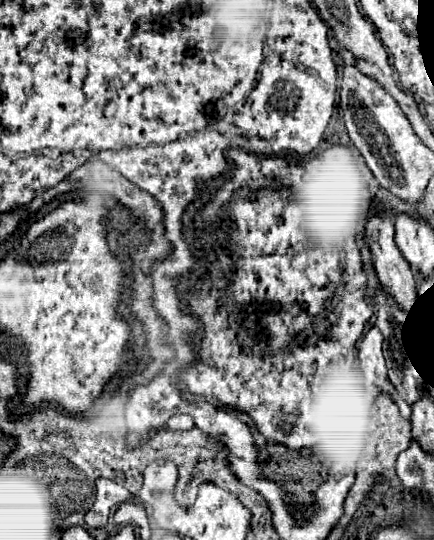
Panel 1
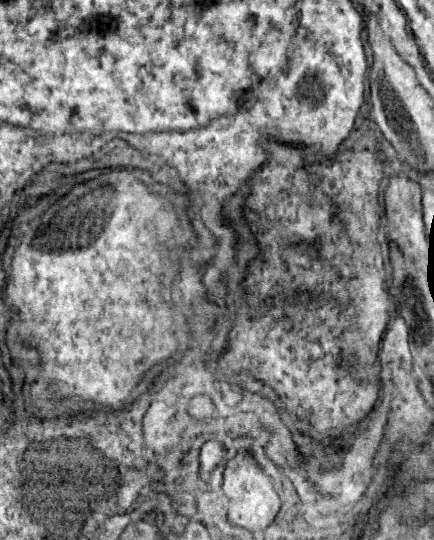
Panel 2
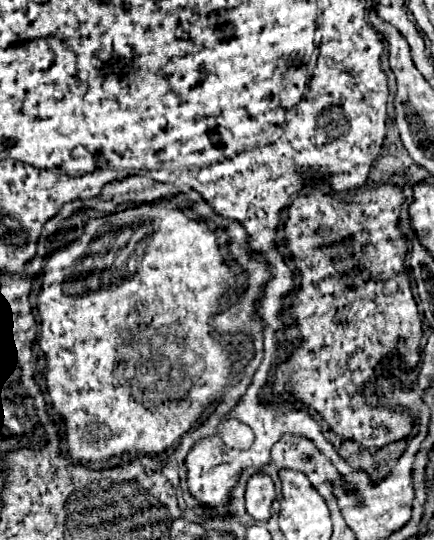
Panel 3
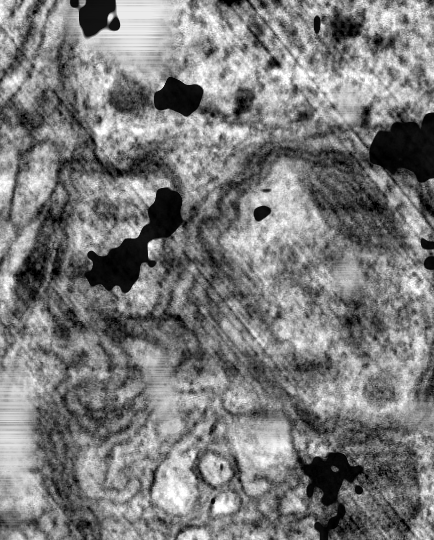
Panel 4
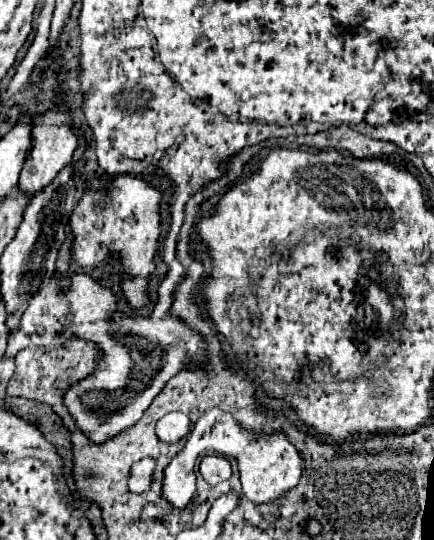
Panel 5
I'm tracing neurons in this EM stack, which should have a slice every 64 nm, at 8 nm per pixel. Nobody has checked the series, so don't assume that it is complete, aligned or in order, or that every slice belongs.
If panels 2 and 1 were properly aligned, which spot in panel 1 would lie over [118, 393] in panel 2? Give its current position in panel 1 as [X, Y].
[93, 407]

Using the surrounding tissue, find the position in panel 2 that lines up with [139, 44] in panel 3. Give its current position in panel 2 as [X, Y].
[119, 4]

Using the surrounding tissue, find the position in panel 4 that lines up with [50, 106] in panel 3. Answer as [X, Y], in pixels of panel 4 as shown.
[407, 61]

